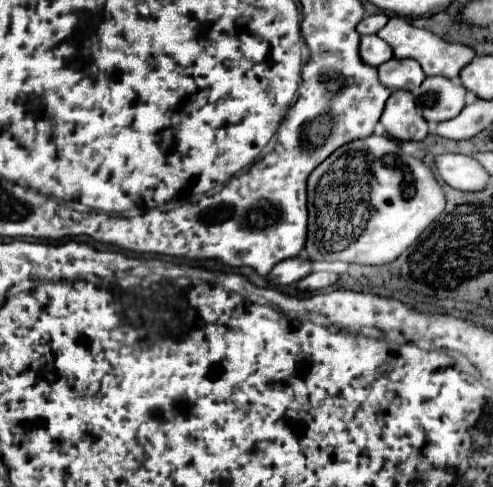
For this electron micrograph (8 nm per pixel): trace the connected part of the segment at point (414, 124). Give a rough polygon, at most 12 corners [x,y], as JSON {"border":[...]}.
{"border":[[393,91],[381,123],[393,139],[421,141],[429,125],[409,91]]}

